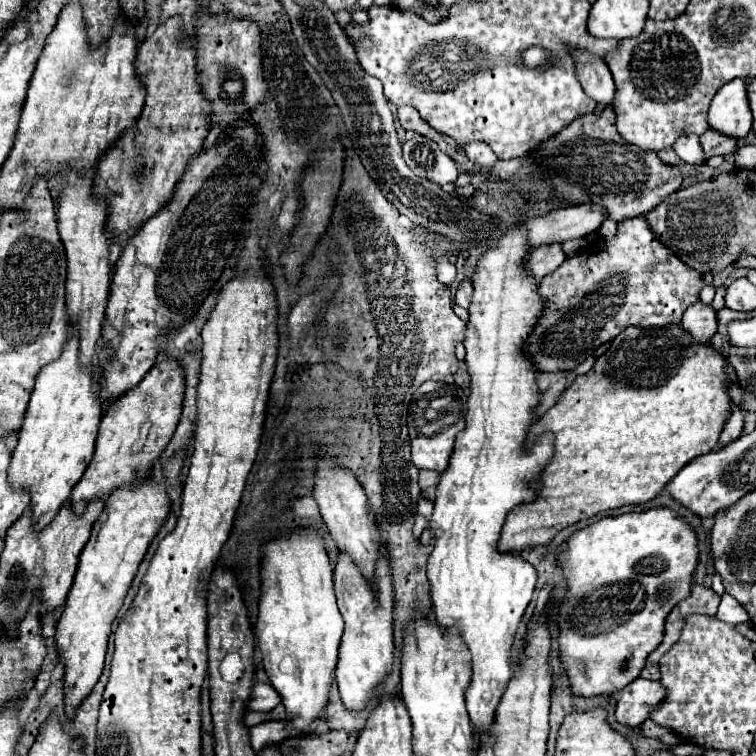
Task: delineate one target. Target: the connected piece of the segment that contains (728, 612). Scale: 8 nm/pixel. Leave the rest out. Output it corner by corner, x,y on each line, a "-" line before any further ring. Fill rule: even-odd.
727,593
721,597
721,605
719,605
717,617
719,617
721,621
731,623
731,625
735,625
735,623
747,623
747,621
749,621
747,611
745,611
733,597
729,597

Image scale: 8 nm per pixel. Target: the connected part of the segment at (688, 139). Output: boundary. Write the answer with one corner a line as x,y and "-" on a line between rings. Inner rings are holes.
681,135
679,141
675,141
673,149
679,155
679,159
683,159
685,163
691,163
691,165
705,163
703,147
699,145
699,137
697,135

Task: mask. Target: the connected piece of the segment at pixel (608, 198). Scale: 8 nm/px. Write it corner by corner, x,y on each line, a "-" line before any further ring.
411,105
399,107
397,117
403,129
415,131
415,133
421,133
433,139
441,147
441,151
447,153
465,173
481,173
495,181
517,181
519,183
521,169
535,163
539,169
547,173
547,183
553,185
553,201
567,203
567,205
585,203
585,201
599,203
605,209
607,217
613,221
625,221
631,217
645,215
649,209
659,205
669,193
677,191
683,183
683,173
679,167
663,163
657,157
657,153
641,151
639,147
623,141
623,137
617,133
615,113
611,107
605,109
601,115
589,113
589,115
579,117
555,137
539,143
539,147
531,153
531,157
497,161
491,167
481,167
469,161
463,147
457,145
453,137
447,137
445,133
439,133
431,129
427,123
423,123
415,107

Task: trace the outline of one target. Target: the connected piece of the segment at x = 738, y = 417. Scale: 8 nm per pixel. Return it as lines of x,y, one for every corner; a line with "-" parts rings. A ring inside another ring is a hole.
731,403
731,415
725,421
725,427
721,431
721,443
731,443
741,435
743,429
743,413
739,407
735,407
735,403

